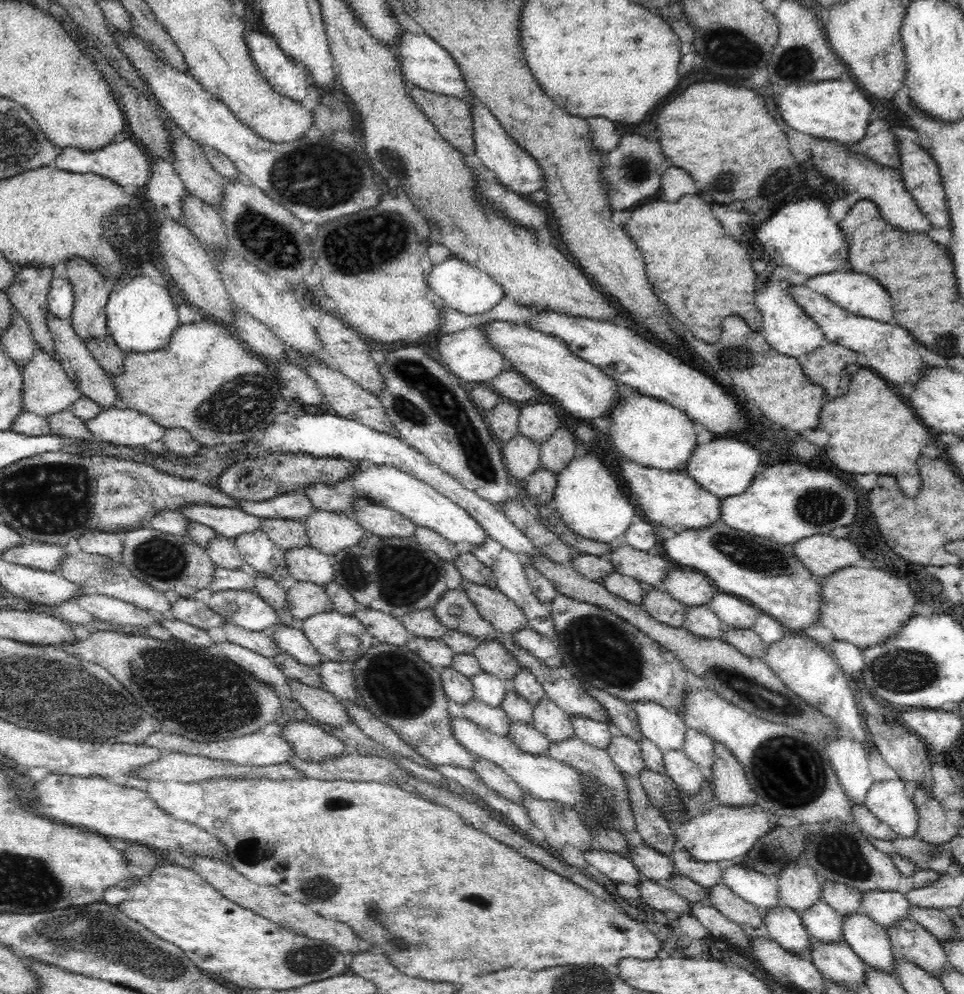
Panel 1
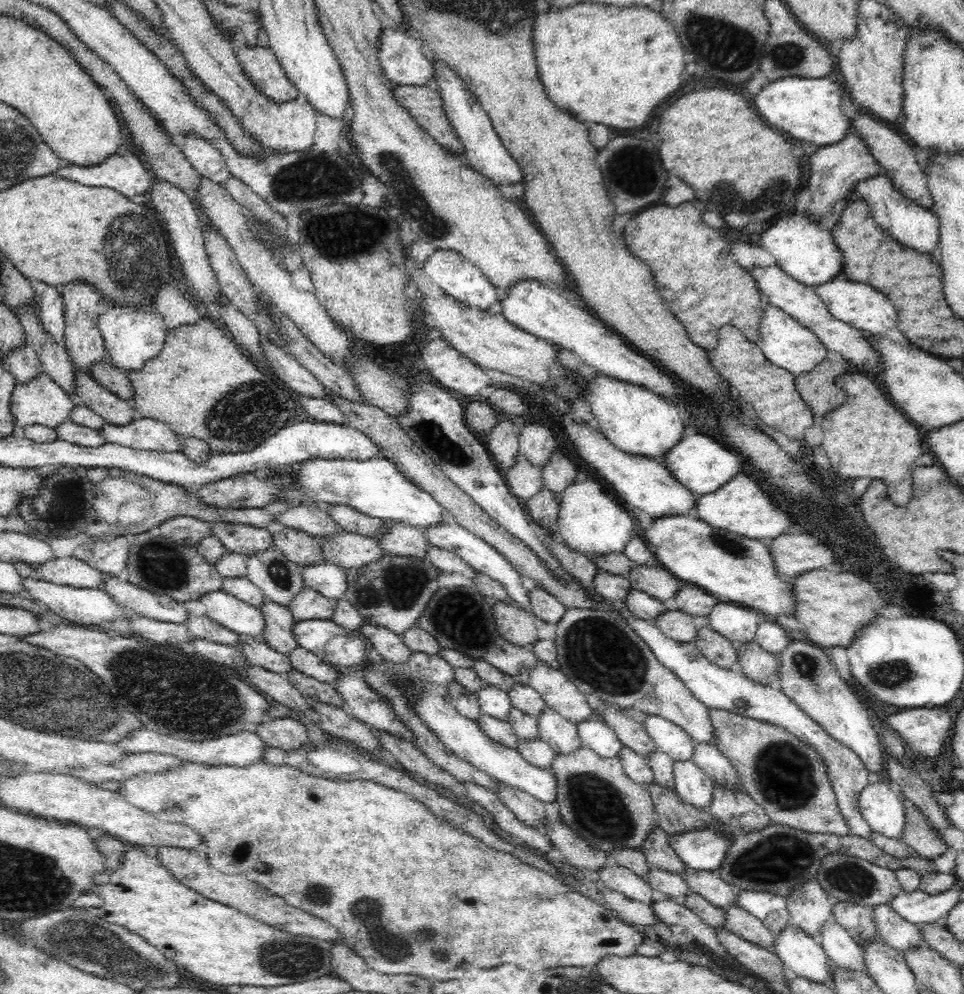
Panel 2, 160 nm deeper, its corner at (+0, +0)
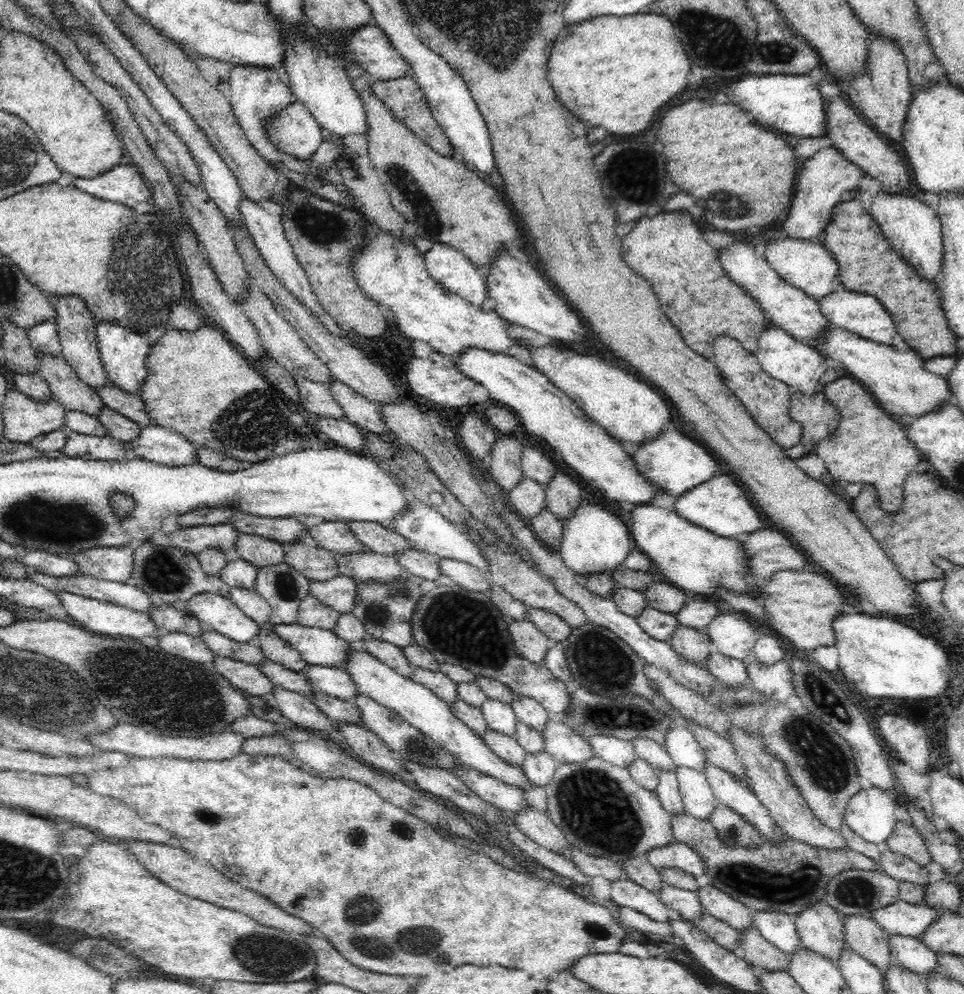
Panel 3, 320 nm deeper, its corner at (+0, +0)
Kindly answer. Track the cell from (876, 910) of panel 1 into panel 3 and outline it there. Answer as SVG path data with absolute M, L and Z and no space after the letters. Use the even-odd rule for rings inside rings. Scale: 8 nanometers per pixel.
M890 934L888 938L893 964L925 977L939 967L937 953L925 946L920 937Z

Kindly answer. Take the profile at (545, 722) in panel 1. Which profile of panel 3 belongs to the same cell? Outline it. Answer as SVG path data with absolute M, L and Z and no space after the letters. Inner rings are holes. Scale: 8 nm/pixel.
M560 718L549 719L542 730L545 751L553 756L559 764L584 762L594 758L594 749L587 739L576 734Z

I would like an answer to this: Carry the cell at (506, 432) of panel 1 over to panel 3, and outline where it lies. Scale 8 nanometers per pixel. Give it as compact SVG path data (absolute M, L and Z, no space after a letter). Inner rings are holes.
M510 434L500 435L490 450L488 472L506 495L523 478L522 452L522 444Z

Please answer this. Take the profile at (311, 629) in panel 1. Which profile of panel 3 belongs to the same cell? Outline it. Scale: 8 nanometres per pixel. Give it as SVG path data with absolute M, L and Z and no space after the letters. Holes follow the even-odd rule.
M298 623L274 625L273 633L290 643L307 664L312 665L344 669L347 650L357 647L340 638L333 630Z

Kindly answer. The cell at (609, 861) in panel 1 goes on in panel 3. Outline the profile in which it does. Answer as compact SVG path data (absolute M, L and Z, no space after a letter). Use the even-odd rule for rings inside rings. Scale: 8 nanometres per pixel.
M629 878L614 880L611 883L611 900L618 906L631 908L656 920L656 922L669 922L681 918L676 910L668 908L657 893L646 890L643 886L632 882Z

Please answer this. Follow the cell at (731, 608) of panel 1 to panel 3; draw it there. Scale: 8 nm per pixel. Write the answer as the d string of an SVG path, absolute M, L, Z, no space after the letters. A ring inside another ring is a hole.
M734 612L734 614L726 613L720 614L714 618L714 621L706 626L706 633L710 637L710 640L715 645L714 650L728 658L735 658L736 660L747 661L749 657L751 657L751 652L753 651L754 645L756 644L756 640L758 640L758 635L761 630L757 629L754 624L752 624L752 620L748 616L744 616L744 614L735 614L740 612Z

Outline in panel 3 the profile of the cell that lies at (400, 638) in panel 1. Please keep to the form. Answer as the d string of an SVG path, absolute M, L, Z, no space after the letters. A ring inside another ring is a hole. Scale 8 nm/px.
M369 637L359 647L386 664L386 666L392 667L392 670L396 673L406 678L412 677L415 668L408 662L403 649L399 646Z

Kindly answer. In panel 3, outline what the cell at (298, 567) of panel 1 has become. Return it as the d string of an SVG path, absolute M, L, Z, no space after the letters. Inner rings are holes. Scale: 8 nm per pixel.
M340 574L326 581L310 581L309 592L340 615L351 614L356 605L357 586L352 578Z

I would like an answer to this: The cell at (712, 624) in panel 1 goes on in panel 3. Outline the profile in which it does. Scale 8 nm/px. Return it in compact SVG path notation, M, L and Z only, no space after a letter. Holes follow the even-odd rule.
M714 650L706 658L705 666L712 676L722 681L726 689L738 689L750 684L746 663L747 661L728 658Z

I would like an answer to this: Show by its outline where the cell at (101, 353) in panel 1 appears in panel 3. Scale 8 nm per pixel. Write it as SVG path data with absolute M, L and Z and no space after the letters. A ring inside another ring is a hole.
M106 382L104 386L100 386L97 393L101 396L106 407L115 410L115 412L135 422L138 426L144 427L155 424L148 416L148 411L146 411L146 405L141 395L124 392L109 382Z

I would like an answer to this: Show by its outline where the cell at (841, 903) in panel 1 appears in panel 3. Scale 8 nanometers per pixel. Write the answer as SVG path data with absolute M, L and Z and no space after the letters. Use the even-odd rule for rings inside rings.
M844 915L844 938L856 954L875 964L881 971L892 963L888 935L866 915Z

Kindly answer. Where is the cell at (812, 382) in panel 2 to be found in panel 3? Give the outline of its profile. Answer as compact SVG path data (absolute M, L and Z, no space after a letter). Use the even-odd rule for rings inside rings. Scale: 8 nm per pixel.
M822 387L812 396L794 392L788 416L802 425L801 443L804 454L814 451L818 442L832 434L841 419L840 412L827 401Z

